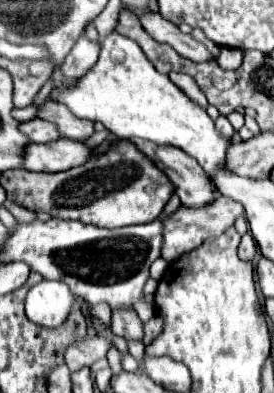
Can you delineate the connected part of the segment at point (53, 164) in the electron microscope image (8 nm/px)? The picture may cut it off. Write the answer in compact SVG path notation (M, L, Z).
M53 140L47 144L27 144L23 150L23 168L31 172L63 172L85 164L93 152L77 140Z

